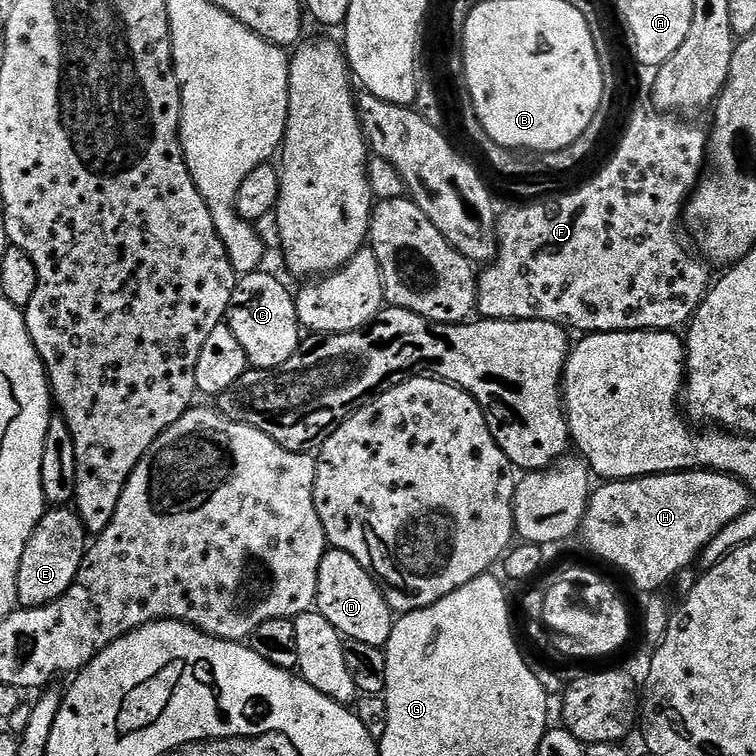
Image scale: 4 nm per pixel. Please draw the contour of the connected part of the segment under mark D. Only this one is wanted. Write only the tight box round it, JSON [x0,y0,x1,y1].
[314,547,394,648]

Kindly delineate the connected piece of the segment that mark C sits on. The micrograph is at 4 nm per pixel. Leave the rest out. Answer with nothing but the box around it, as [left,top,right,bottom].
[226,270,302,369]

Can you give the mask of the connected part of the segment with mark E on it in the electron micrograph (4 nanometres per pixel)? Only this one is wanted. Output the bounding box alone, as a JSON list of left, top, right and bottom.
[18,507,90,608]

